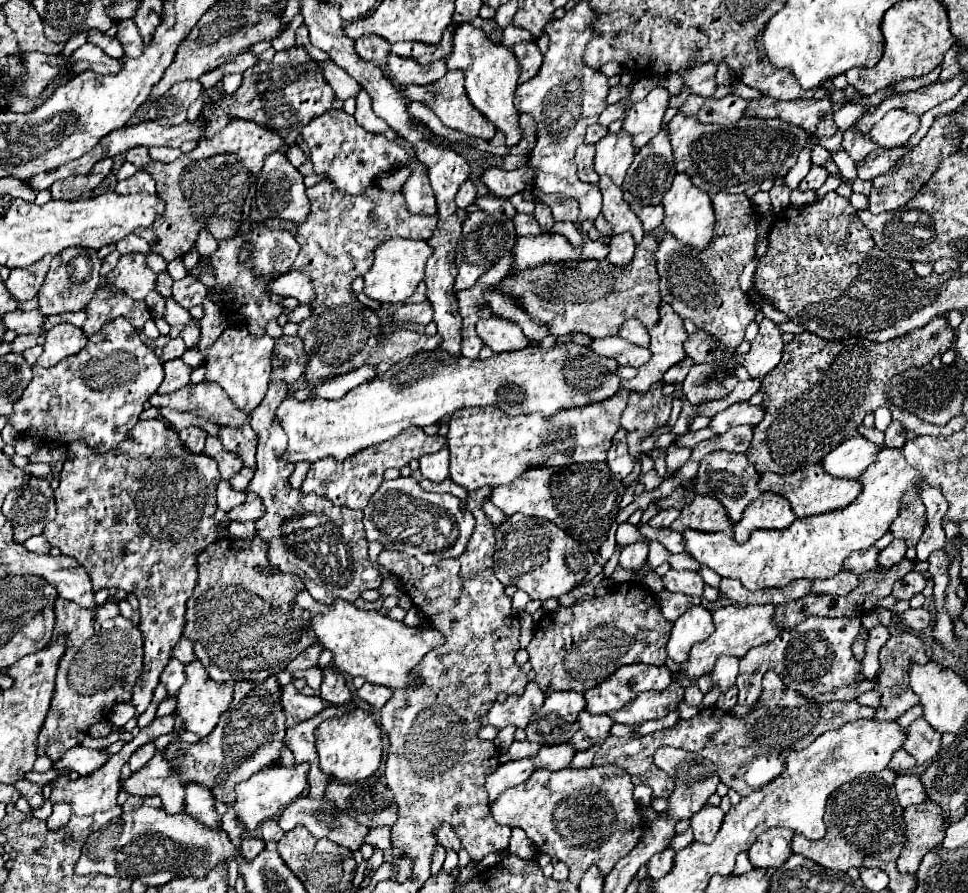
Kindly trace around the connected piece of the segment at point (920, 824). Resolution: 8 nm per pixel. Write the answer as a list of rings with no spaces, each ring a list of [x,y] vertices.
[[[931,801],[907,807],[903,821],[907,841],[901,849],[901,855],[897,857],[897,871],[915,873],[921,857],[943,841],[947,827],[943,813],[939,813],[939,807],[931,805]]]

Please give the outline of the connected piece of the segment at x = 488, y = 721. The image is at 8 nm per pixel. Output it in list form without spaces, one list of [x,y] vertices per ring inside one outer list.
[[[529,681],[523,695],[511,695],[505,703],[493,703],[491,711],[481,721],[483,721],[483,725],[495,725],[499,729],[503,729],[507,725],[517,725],[517,727],[525,729],[531,721],[531,715],[535,715],[543,707],[543,703],[545,703],[545,693],[539,689],[539,685],[535,681]]]

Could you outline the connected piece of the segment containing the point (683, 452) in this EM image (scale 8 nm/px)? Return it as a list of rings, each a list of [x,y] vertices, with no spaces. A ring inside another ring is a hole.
[[[669,445],[669,449],[667,449],[667,469],[677,471],[689,457],[691,457],[691,449],[679,447],[679,445]]]

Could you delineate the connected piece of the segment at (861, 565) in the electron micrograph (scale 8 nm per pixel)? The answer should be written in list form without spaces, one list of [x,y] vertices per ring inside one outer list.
[[[869,547],[865,551],[855,551],[847,557],[847,561],[843,561],[843,571],[849,571],[849,573],[865,573],[865,571],[873,571],[877,569],[877,549]]]

